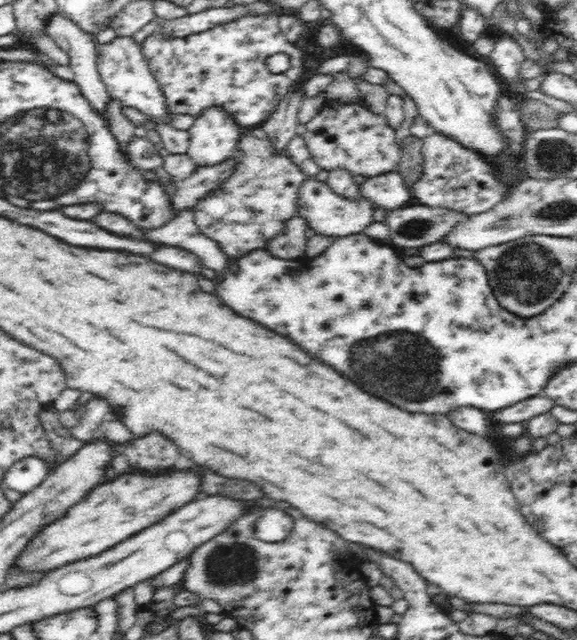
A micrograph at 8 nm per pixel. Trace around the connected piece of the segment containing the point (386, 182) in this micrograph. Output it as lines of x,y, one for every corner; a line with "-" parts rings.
387,172
375,177
368,177
359,185
359,195
375,202
379,207
394,210
407,205
411,187
403,183
398,172

